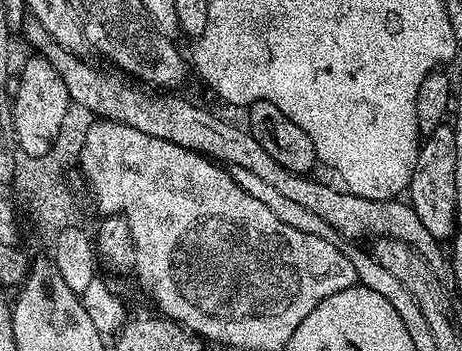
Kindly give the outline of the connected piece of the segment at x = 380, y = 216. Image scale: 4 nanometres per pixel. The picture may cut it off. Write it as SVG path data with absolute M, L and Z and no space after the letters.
M32 17L26 18L23 24L25 39L33 46L34 52L44 55L45 59L59 69L59 77L63 77L63 85L67 85L70 100L82 108L85 113L94 111L94 116L110 119L123 125L131 125L131 129L139 129L139 133L147 133L151 137L159 137L163 141L171 141L197 155L203 155L218 165L226 168L238 167L256 173L261 180L285 195L289 200L303 205L310 213L315 213L320 220L325 221L331 229L335 229L338 237L345 241L361 241L364 235L368 237L384 237L386 239L404 239L411 247L426 249L434 246L435 241L427 233L423 221L415 213L415 209L408 202L400 198L368 199L352 195L340 186L328 187L317 179L311 179L306 174L297 174L283 169L259 141L244 126L236 127L217 115L212 115L205 107L196 107L185 99L180 99L177 93L161 93L149 96L140 86L128 87L126 80L120 74L108 75L89 63L84 63L80 54L65 51L54 43L47 30L43 29L39 21Z

